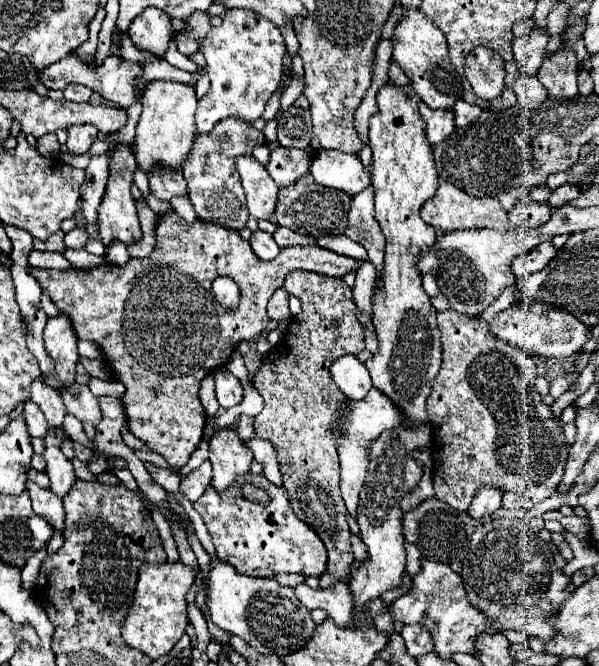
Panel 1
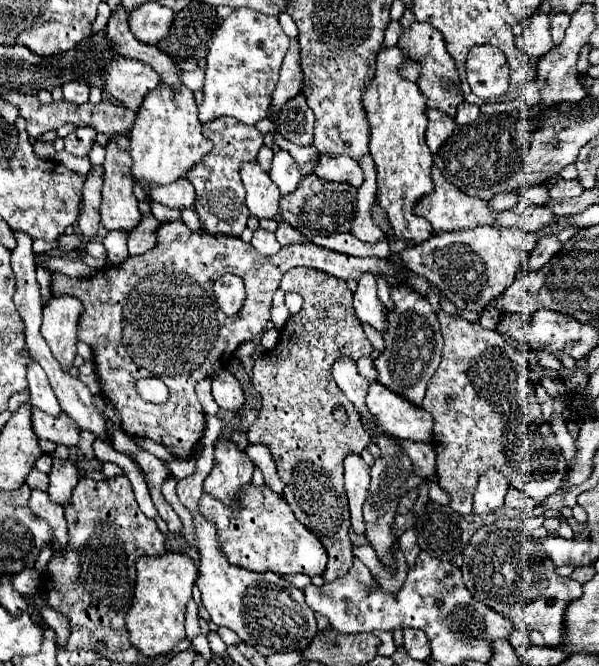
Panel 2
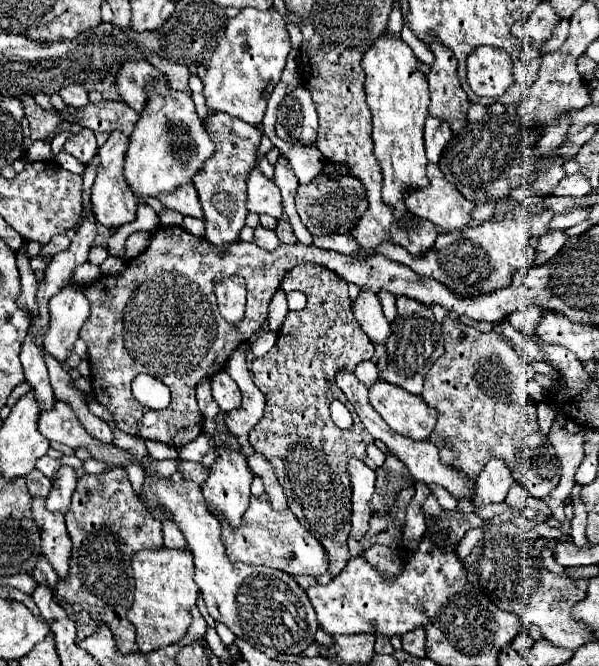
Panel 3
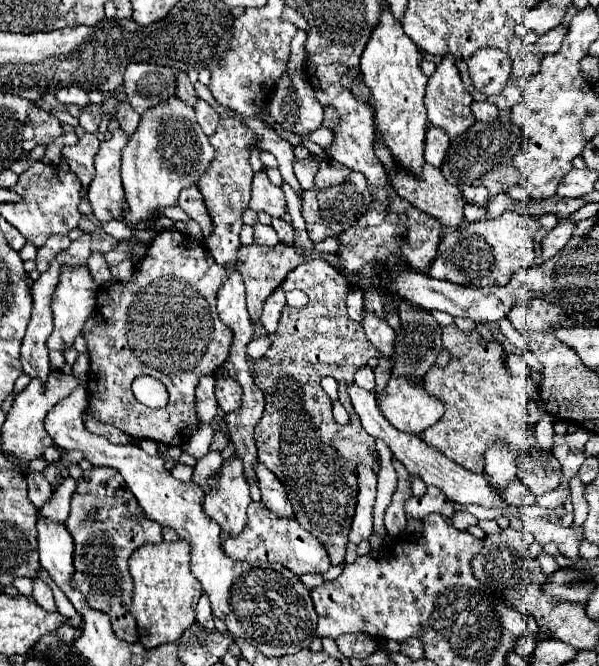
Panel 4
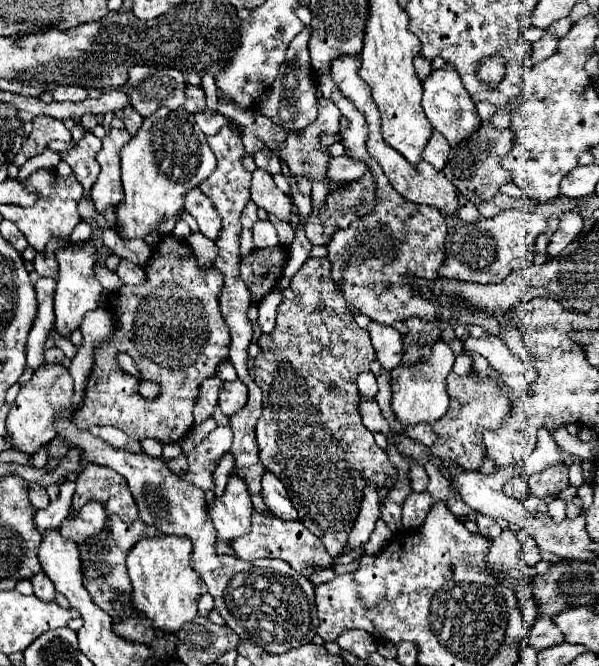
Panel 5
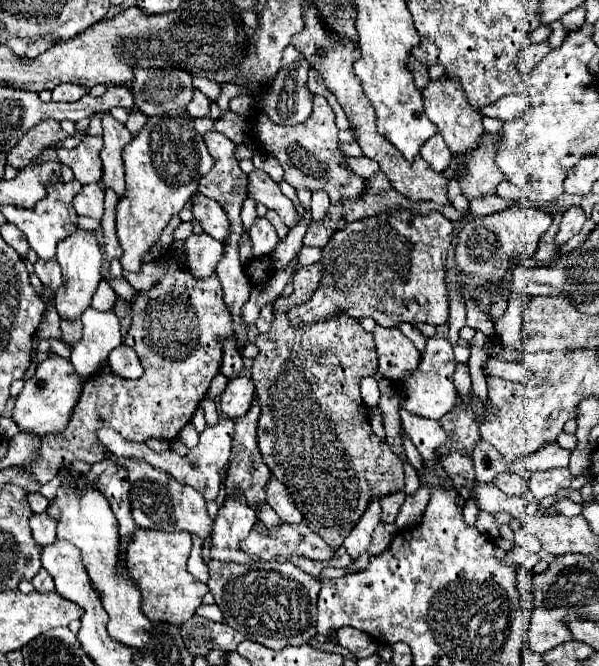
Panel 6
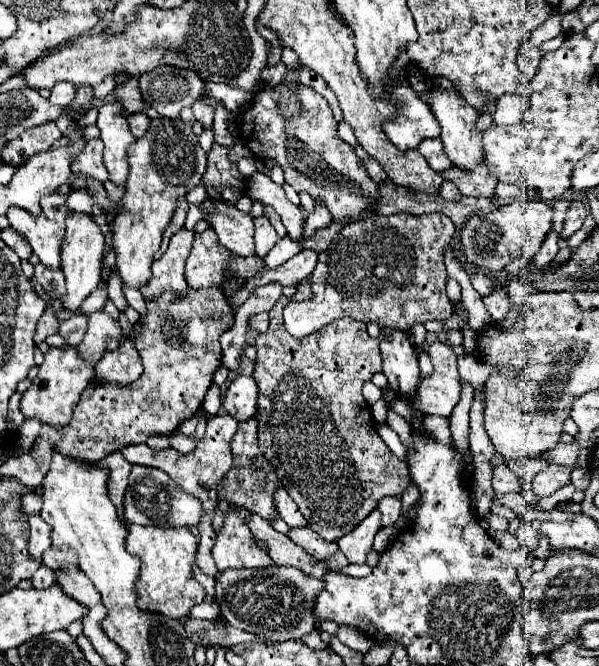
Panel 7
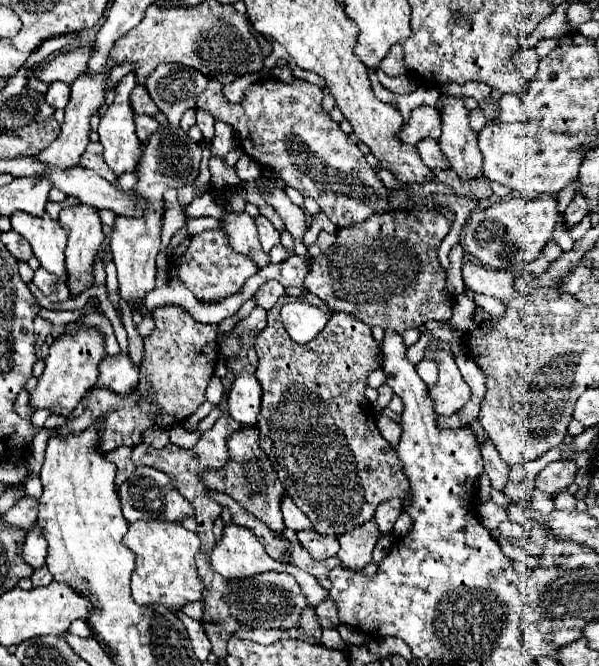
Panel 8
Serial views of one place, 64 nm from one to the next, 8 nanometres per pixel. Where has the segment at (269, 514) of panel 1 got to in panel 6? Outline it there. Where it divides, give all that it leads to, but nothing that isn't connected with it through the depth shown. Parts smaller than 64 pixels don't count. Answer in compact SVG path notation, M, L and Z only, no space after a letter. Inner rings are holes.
M282 524L278 528L268 528L268 534L260 534L252 528L250 536L240 542L240 548L250 558L270 560L274 556L304 556L310 560L330 560L334 550L328 548L306 524Z

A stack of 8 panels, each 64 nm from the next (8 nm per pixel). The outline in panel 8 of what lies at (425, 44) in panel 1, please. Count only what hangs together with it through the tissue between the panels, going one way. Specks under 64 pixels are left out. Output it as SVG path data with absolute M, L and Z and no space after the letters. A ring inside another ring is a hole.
M440 98L442 136L440 148L450 160L452 168L462 180L482 174L482 152L478 148L478 134L470 128L470 110L458 98Z

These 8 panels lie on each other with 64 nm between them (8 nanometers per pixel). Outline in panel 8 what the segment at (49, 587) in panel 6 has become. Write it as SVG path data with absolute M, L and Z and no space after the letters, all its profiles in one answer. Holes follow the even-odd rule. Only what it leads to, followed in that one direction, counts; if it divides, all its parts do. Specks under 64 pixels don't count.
M42 566L42 568L38 568L38 570L34 570L34 574L32 574L32 584L34 586L48 586L54 578L52 578L52 574L50 574L50 570L46 568L46 566Z

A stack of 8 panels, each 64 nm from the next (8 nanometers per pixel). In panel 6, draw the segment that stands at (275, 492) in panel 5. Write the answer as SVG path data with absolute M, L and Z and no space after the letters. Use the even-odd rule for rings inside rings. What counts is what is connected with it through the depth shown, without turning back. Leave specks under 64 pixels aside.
M270 476L270 480L266 482L266 502L274 508L274 512L280 516L282 522L288 522L288 524L302 522L302 516L296 504L292 502L286 486L280 480L276 480L274 476Z

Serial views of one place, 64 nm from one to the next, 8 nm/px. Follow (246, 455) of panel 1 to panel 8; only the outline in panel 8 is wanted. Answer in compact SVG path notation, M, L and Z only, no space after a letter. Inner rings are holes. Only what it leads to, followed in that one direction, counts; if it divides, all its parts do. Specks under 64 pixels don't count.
M234 522L224 526L222 540L212 550L212 568L226 578L244 578L268 570L286 570L288 564L272 560L254 532Z

